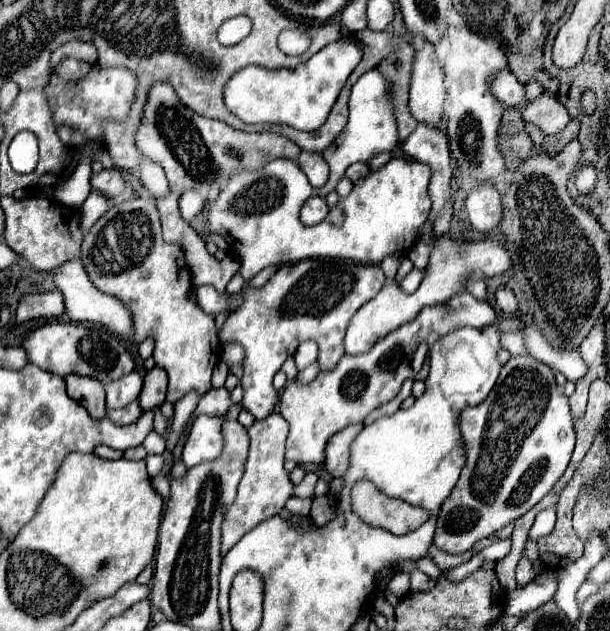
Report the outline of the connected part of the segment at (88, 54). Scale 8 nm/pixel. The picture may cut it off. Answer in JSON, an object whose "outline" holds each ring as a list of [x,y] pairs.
{"outline":[[[68,41],[64,45],[60,45],[60,49],[56,49],[52,53],[52,63],[56,65],[60,59],[66,59],[66,57],[74,57],[74,59],[80,59],[80,61],[88,61],[88,63],[94,63],[98,59],[98,51],[92,43],[86,43],[86,41]]]}

